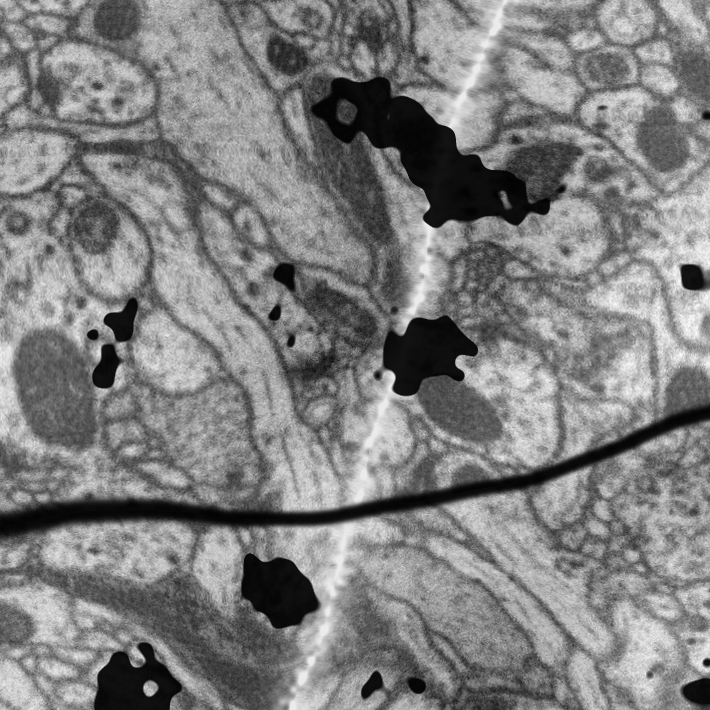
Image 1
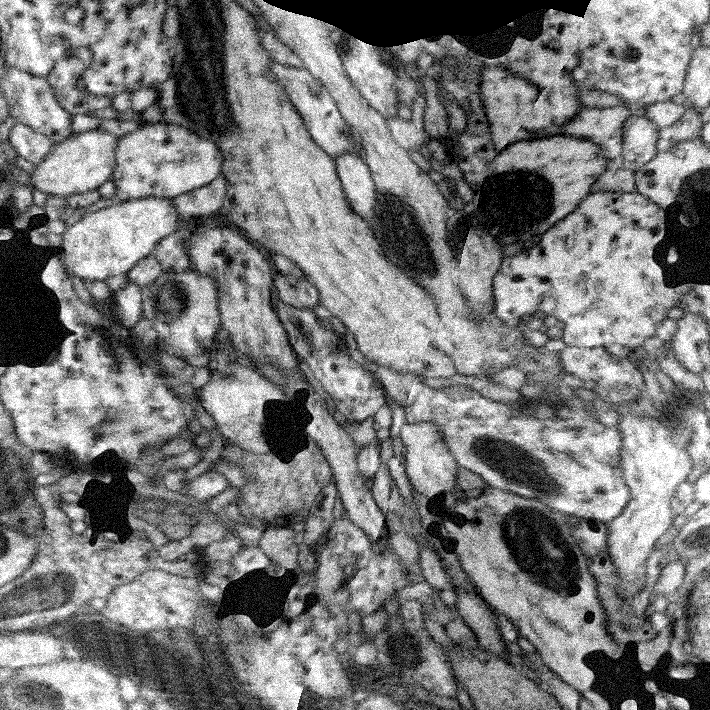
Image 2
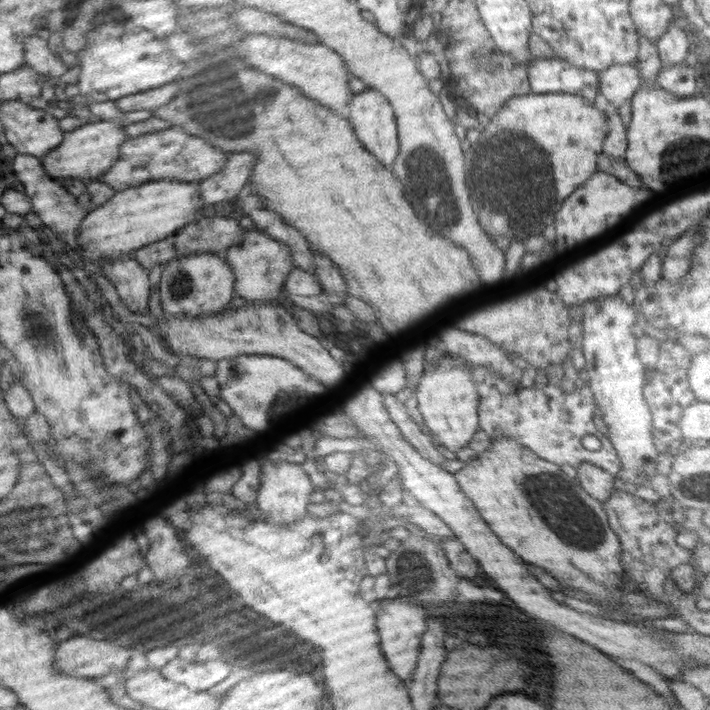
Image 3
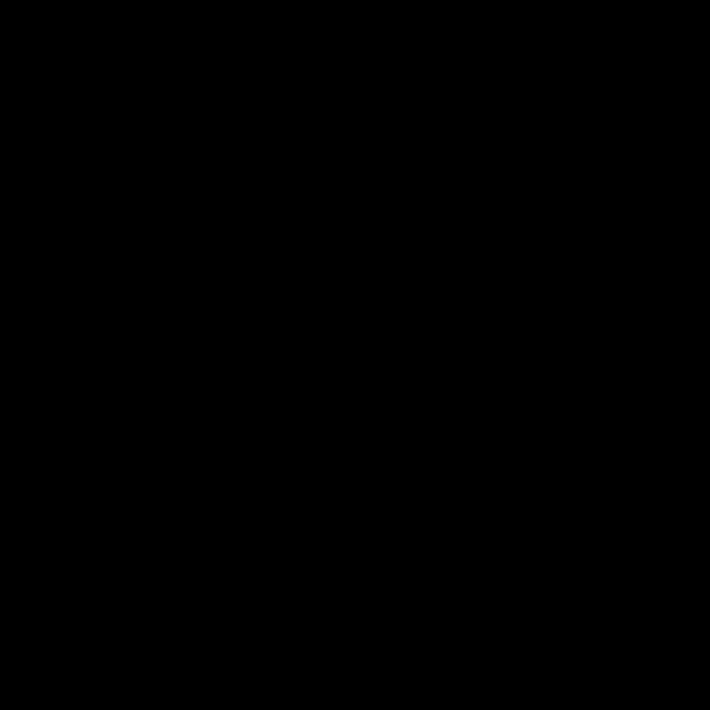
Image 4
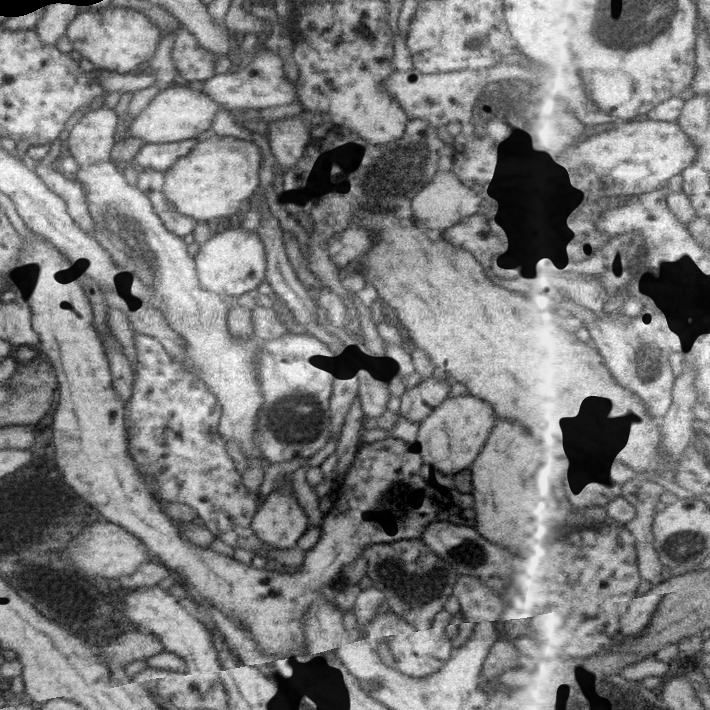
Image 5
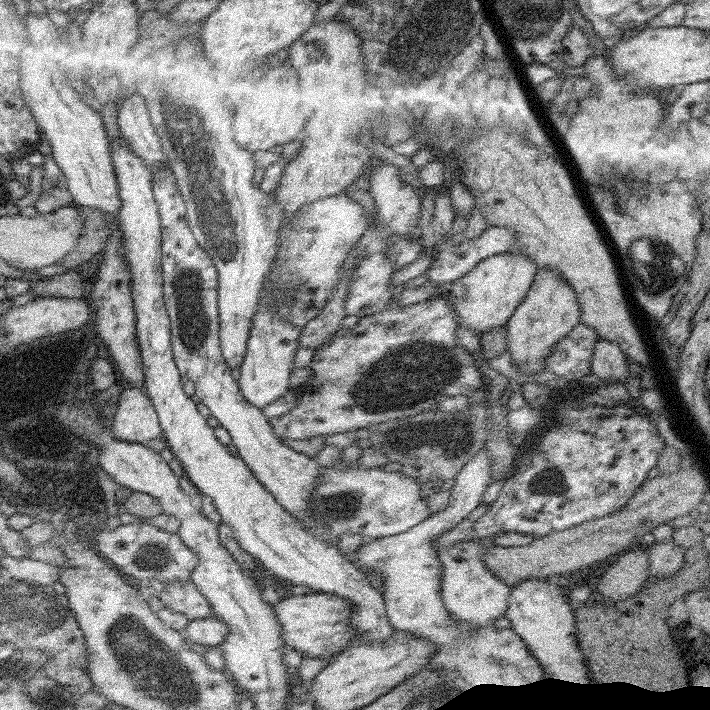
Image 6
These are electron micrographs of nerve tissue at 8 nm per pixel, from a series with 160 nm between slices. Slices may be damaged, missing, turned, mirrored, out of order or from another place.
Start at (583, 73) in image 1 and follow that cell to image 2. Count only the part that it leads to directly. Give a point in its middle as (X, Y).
(688, 128)

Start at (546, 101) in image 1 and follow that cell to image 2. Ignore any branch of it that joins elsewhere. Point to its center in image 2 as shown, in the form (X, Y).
(604, 124)

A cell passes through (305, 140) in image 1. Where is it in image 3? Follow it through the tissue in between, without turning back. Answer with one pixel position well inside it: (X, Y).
(374, 120)

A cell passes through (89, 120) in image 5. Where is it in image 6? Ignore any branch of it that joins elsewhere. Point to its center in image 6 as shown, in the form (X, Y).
(110, 29)

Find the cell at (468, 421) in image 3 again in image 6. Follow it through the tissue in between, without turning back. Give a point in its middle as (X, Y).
(487, 297)

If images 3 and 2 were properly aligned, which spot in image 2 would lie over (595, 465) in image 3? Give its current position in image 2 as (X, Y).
(602, 512)

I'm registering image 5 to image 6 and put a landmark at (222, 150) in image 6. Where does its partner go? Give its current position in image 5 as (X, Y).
(195, 287)

